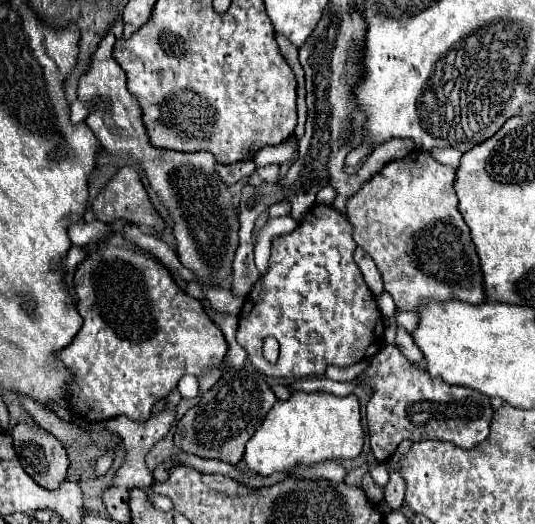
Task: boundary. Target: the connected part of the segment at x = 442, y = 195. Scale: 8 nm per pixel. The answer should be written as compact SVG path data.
M414 151L404 159L386 163L384 169L374 173L372 179L366 181L346 203L346 215L354 227L352 237L356 245L360 245L374 259L384 279L384 291L392 295L398 311L414 311L424 299L458 299L474 305L484 301L478 255L470 243L470 231L458 211L458 199L452 181L452 167L436 163L428 151Z

